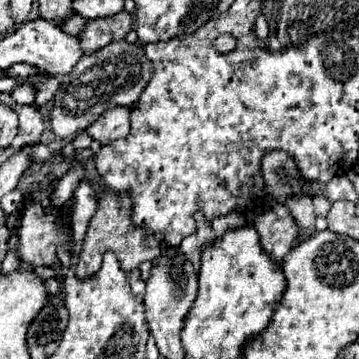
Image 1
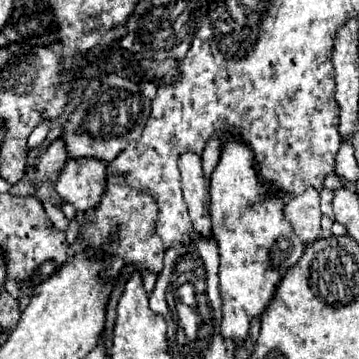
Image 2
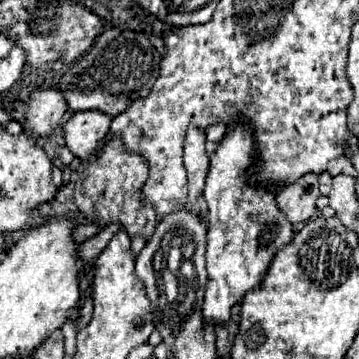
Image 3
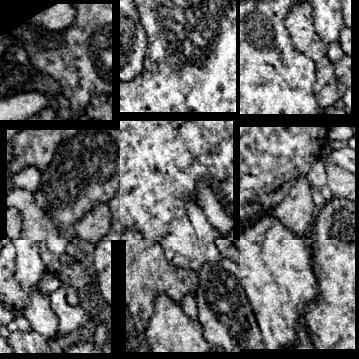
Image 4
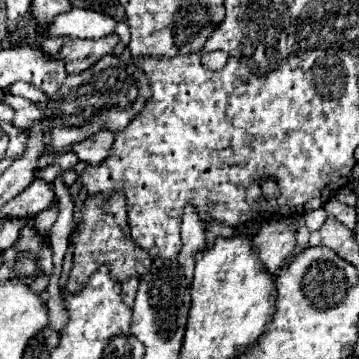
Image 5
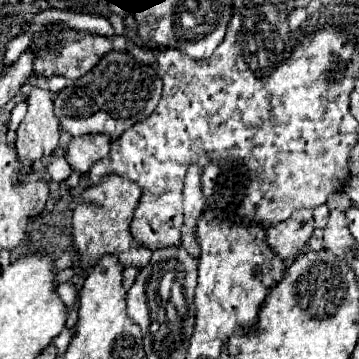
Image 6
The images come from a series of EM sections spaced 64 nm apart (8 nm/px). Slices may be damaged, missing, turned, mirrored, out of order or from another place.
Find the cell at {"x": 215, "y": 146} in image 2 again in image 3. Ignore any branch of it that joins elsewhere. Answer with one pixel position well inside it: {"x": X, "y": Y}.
{"x": 216, "y": 133}

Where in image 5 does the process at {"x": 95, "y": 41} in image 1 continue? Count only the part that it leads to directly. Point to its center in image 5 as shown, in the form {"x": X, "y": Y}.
{"x": 79, "y": 54}

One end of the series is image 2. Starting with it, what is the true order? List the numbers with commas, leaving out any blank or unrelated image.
2, 3, 6, 4, 5, 1

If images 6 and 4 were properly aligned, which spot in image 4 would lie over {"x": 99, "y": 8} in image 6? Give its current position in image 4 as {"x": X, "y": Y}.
{"x": 22, "y": 87}

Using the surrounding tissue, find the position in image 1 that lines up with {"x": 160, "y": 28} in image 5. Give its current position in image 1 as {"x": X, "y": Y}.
{"x": 171, "y": 10}

